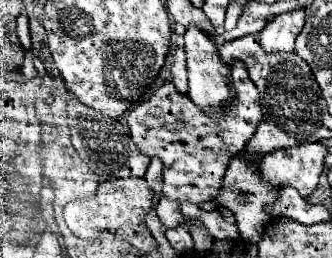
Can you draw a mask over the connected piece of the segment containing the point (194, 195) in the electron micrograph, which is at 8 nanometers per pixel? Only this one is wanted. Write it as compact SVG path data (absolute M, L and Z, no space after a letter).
M242 61L232 63L228 85L236 91L236 97L222 107L220 121L214 121L210 115L200 111L186 93L180 93L174 87L172 81L160 85L148 101L128 113L130 137L134 145L138 145L138 151L148 157L158 157L164 163L164 187L156 205L156 213L164 227L180 225L182 201L200 205L216 199L230 157L246 147L262 121L260 95Z

